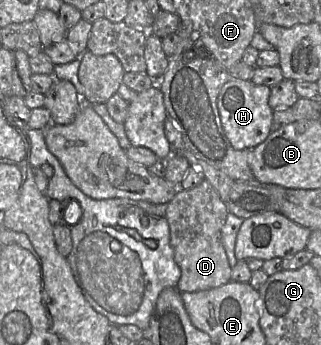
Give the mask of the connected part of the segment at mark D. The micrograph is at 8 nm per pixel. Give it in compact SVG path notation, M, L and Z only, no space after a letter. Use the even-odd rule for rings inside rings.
M206 179L191 189L178 188L175 196L167 203L166 218L170 229L170 244L174 250L174 260L181 269L176 288L181 293L210 290L232 281L232 267L222 244L222 228L228 213L226 204Z

